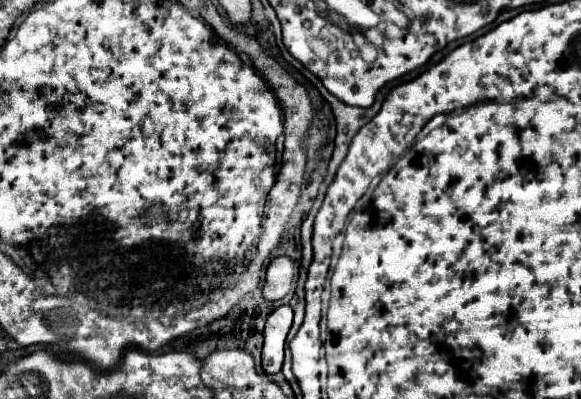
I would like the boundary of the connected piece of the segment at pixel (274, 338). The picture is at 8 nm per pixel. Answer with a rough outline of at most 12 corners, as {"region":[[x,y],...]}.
{"region":[[274,309],[264,327],[262,367],[278,373],[294,311]]}

